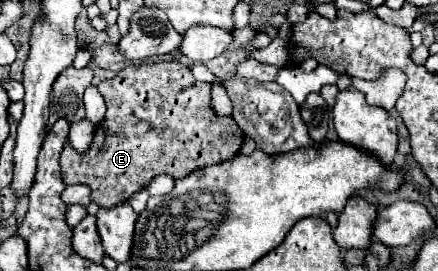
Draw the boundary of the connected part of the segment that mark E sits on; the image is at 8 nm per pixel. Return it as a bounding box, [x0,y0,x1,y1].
[60,62,244,208]

